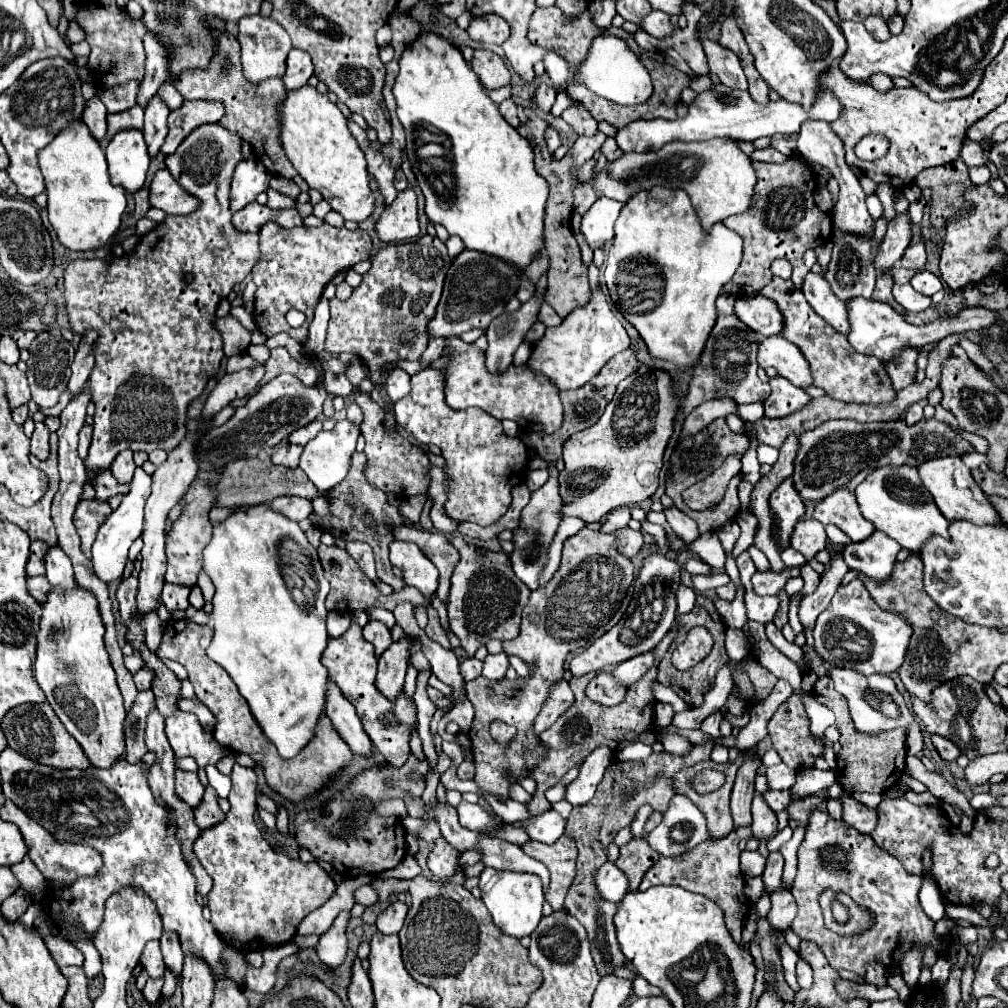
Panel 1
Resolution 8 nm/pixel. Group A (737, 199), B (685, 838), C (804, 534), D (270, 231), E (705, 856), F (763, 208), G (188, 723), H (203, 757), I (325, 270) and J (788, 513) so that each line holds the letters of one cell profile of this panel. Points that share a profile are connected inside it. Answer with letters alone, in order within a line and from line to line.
A
B
C
D I
E
F
G H
J

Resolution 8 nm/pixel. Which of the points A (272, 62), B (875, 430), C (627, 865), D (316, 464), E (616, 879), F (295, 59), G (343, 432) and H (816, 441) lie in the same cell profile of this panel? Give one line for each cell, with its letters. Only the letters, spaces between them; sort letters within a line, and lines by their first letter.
A
B H
C
D G
E
F

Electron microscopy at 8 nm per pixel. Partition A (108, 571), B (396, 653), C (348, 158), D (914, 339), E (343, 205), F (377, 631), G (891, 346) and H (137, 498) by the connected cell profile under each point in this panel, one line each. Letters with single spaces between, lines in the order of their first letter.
A H
B
C E
D G
F

